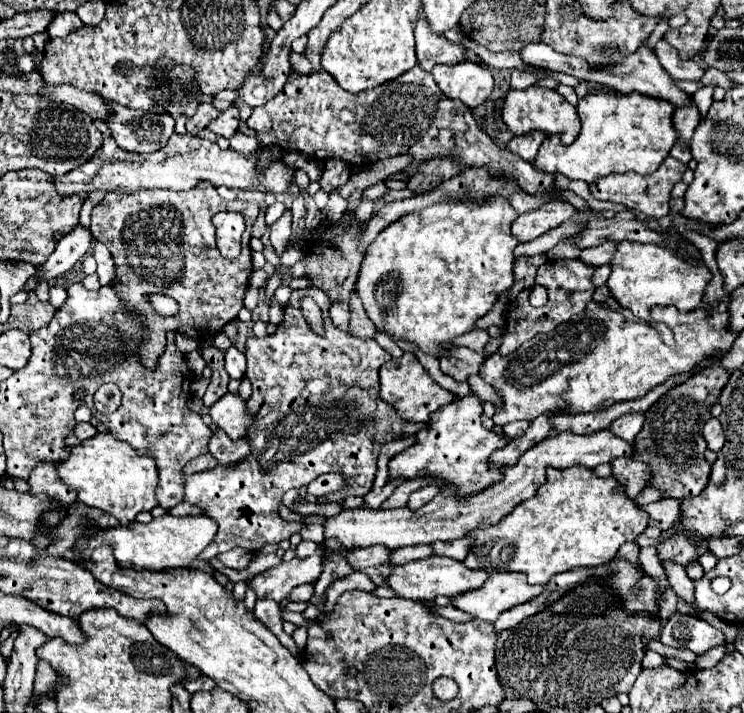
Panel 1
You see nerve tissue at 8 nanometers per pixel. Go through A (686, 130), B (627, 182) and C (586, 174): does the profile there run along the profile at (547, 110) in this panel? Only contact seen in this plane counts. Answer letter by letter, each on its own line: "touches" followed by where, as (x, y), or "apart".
A: apart
B: apart
C: touches (578, 132)

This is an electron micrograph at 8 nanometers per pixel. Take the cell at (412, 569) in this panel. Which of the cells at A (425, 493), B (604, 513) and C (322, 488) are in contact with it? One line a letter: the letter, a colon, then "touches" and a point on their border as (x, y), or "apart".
A: apart
B: touches (474, 569)
C: apart

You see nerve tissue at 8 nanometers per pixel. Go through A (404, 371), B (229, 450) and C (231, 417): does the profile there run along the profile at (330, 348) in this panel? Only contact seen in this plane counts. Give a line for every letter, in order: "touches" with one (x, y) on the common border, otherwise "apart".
A: touches (389, 403)
B: touches (243, 459)
C: touches (251, 418)

